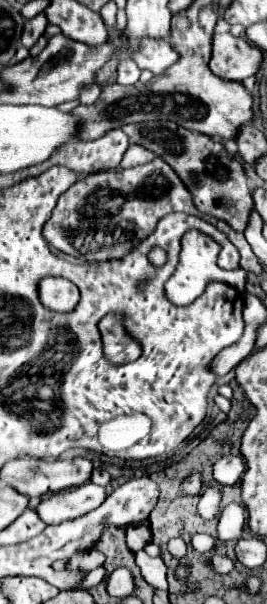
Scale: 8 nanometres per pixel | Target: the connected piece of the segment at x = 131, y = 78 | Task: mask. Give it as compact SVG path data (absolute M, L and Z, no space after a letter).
M123 62L119 66L119 72L117 72L117 82L119 84L125 84L125 86L131 86L131 84L137 84L139 82L139 74L141 70L137 68L135 62Z

